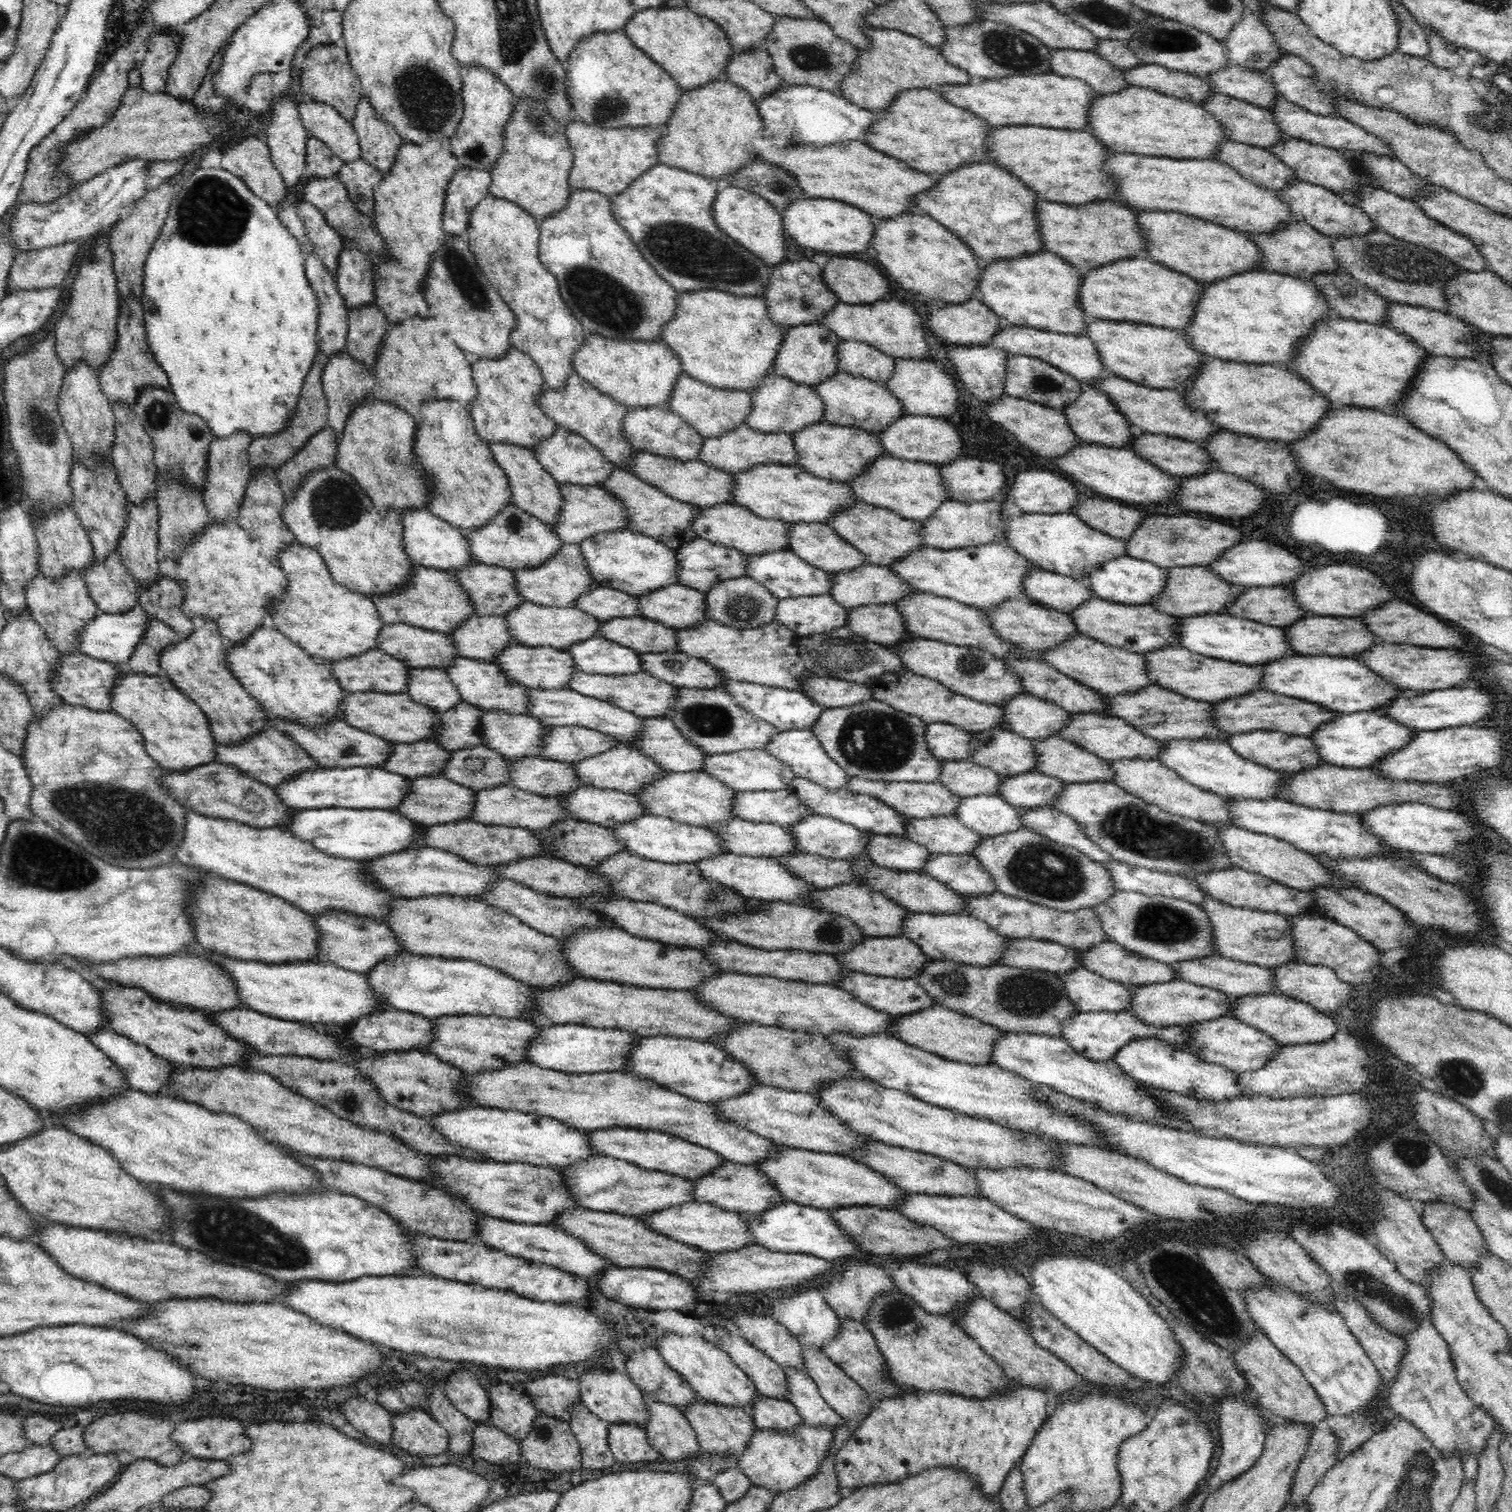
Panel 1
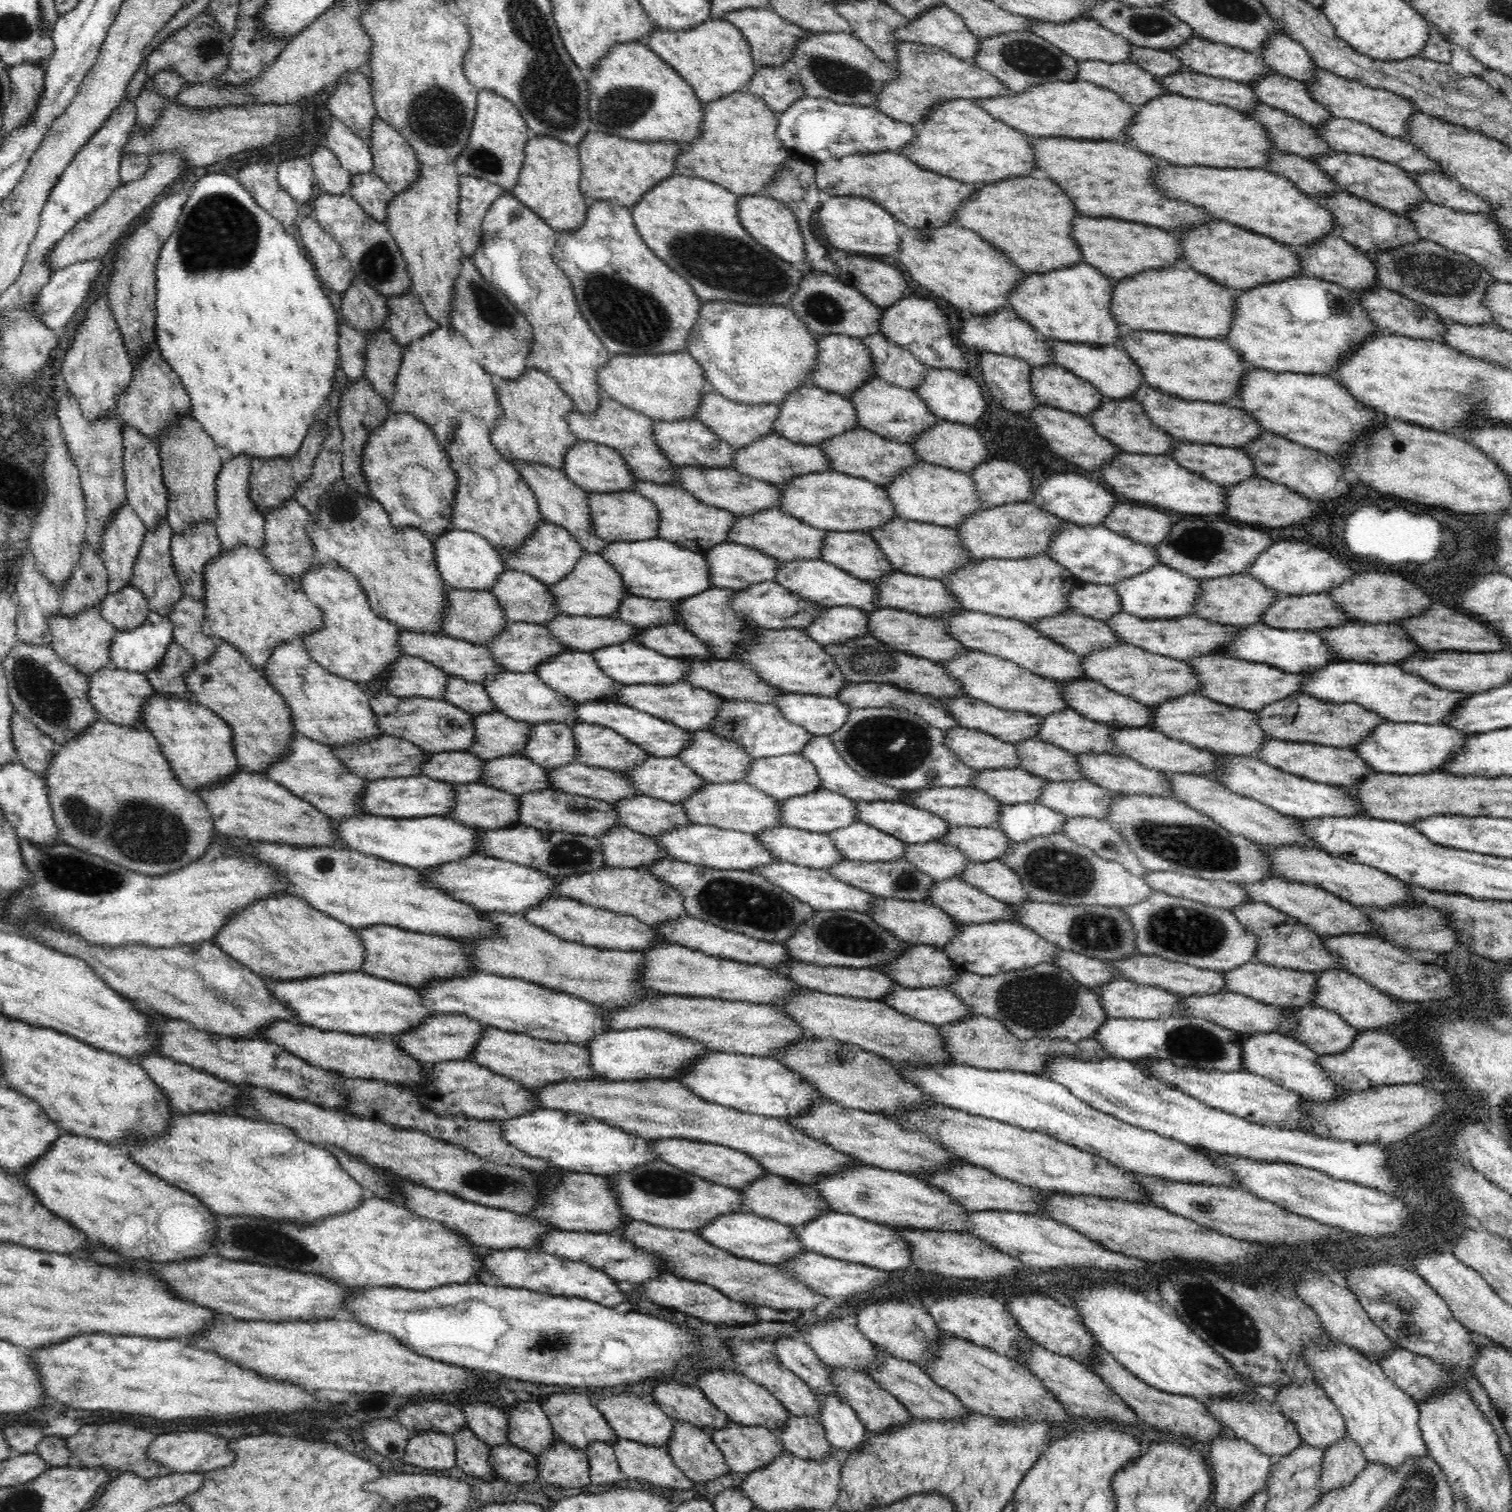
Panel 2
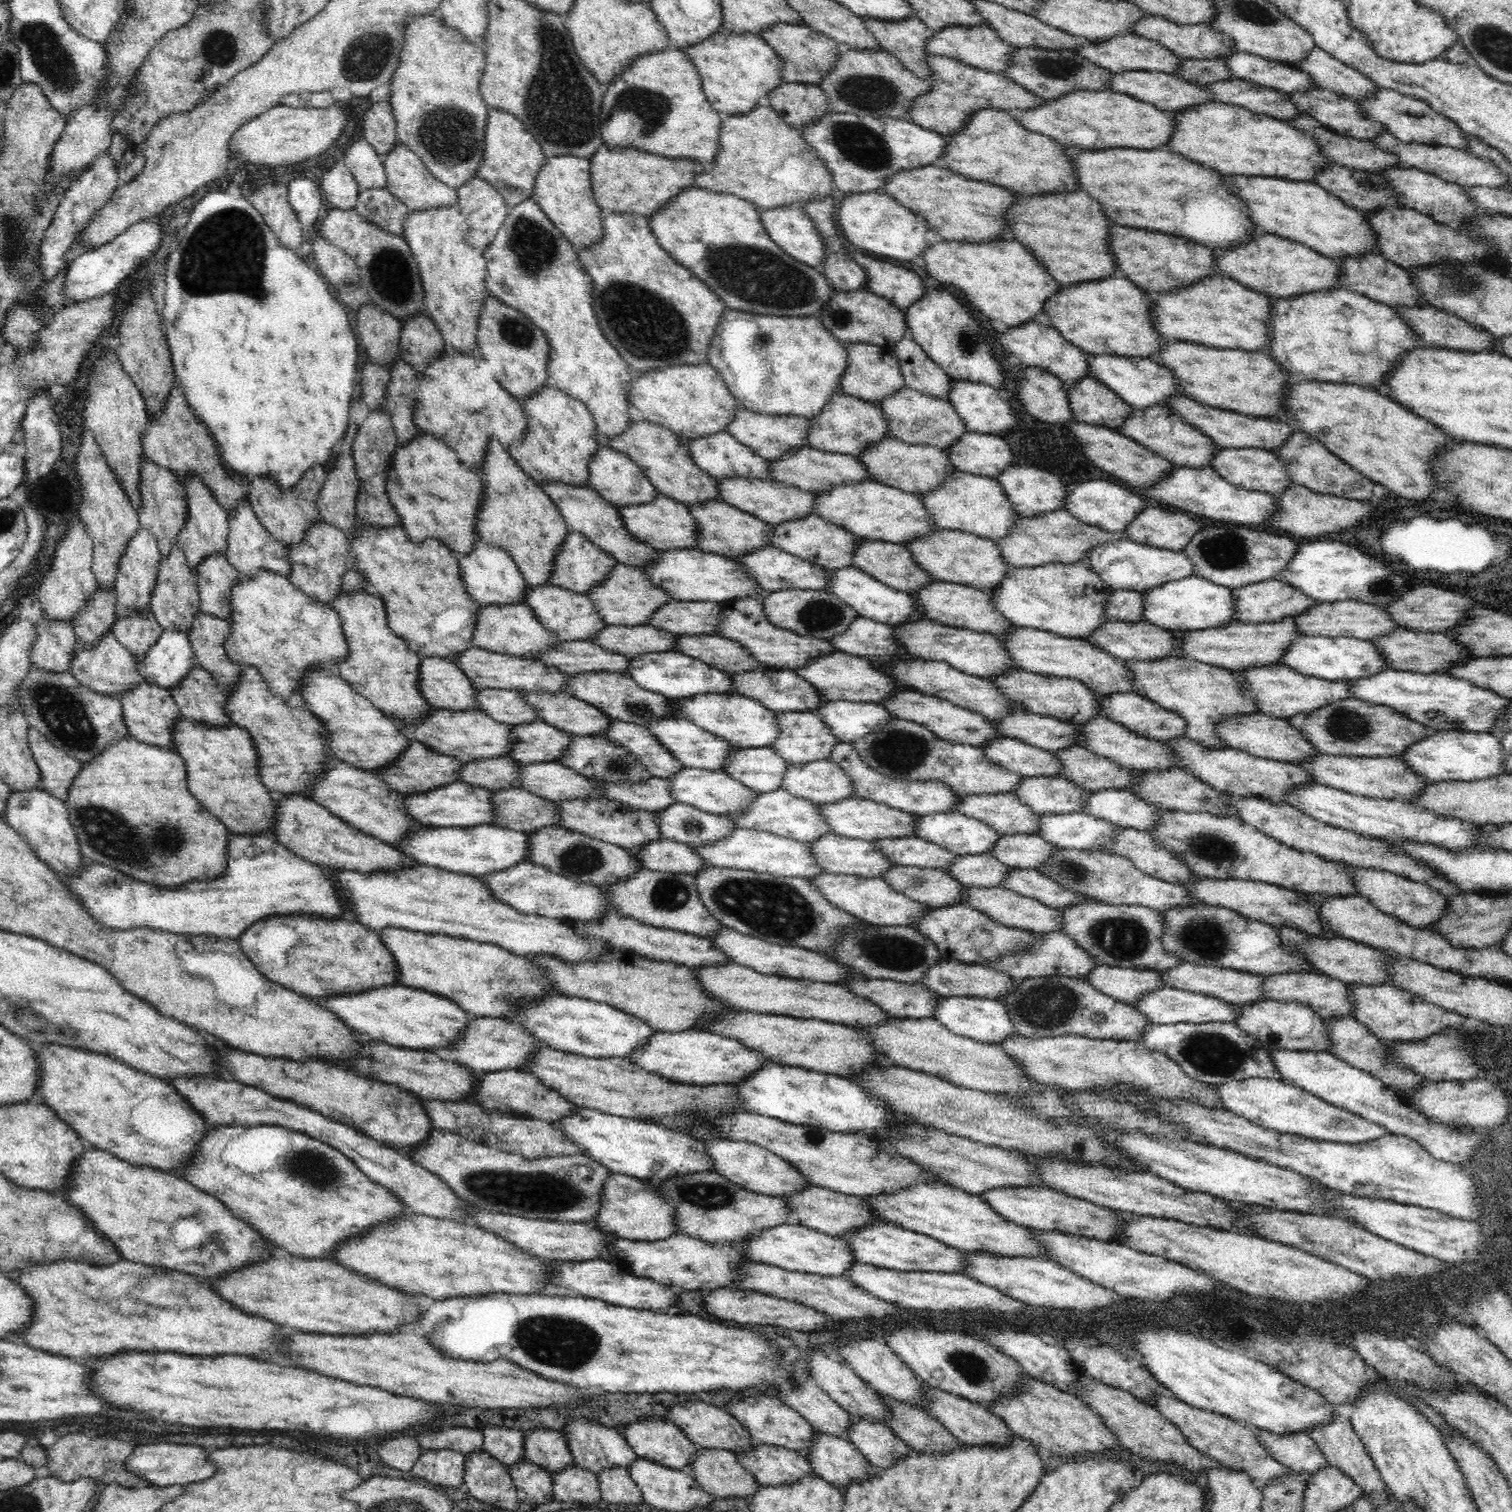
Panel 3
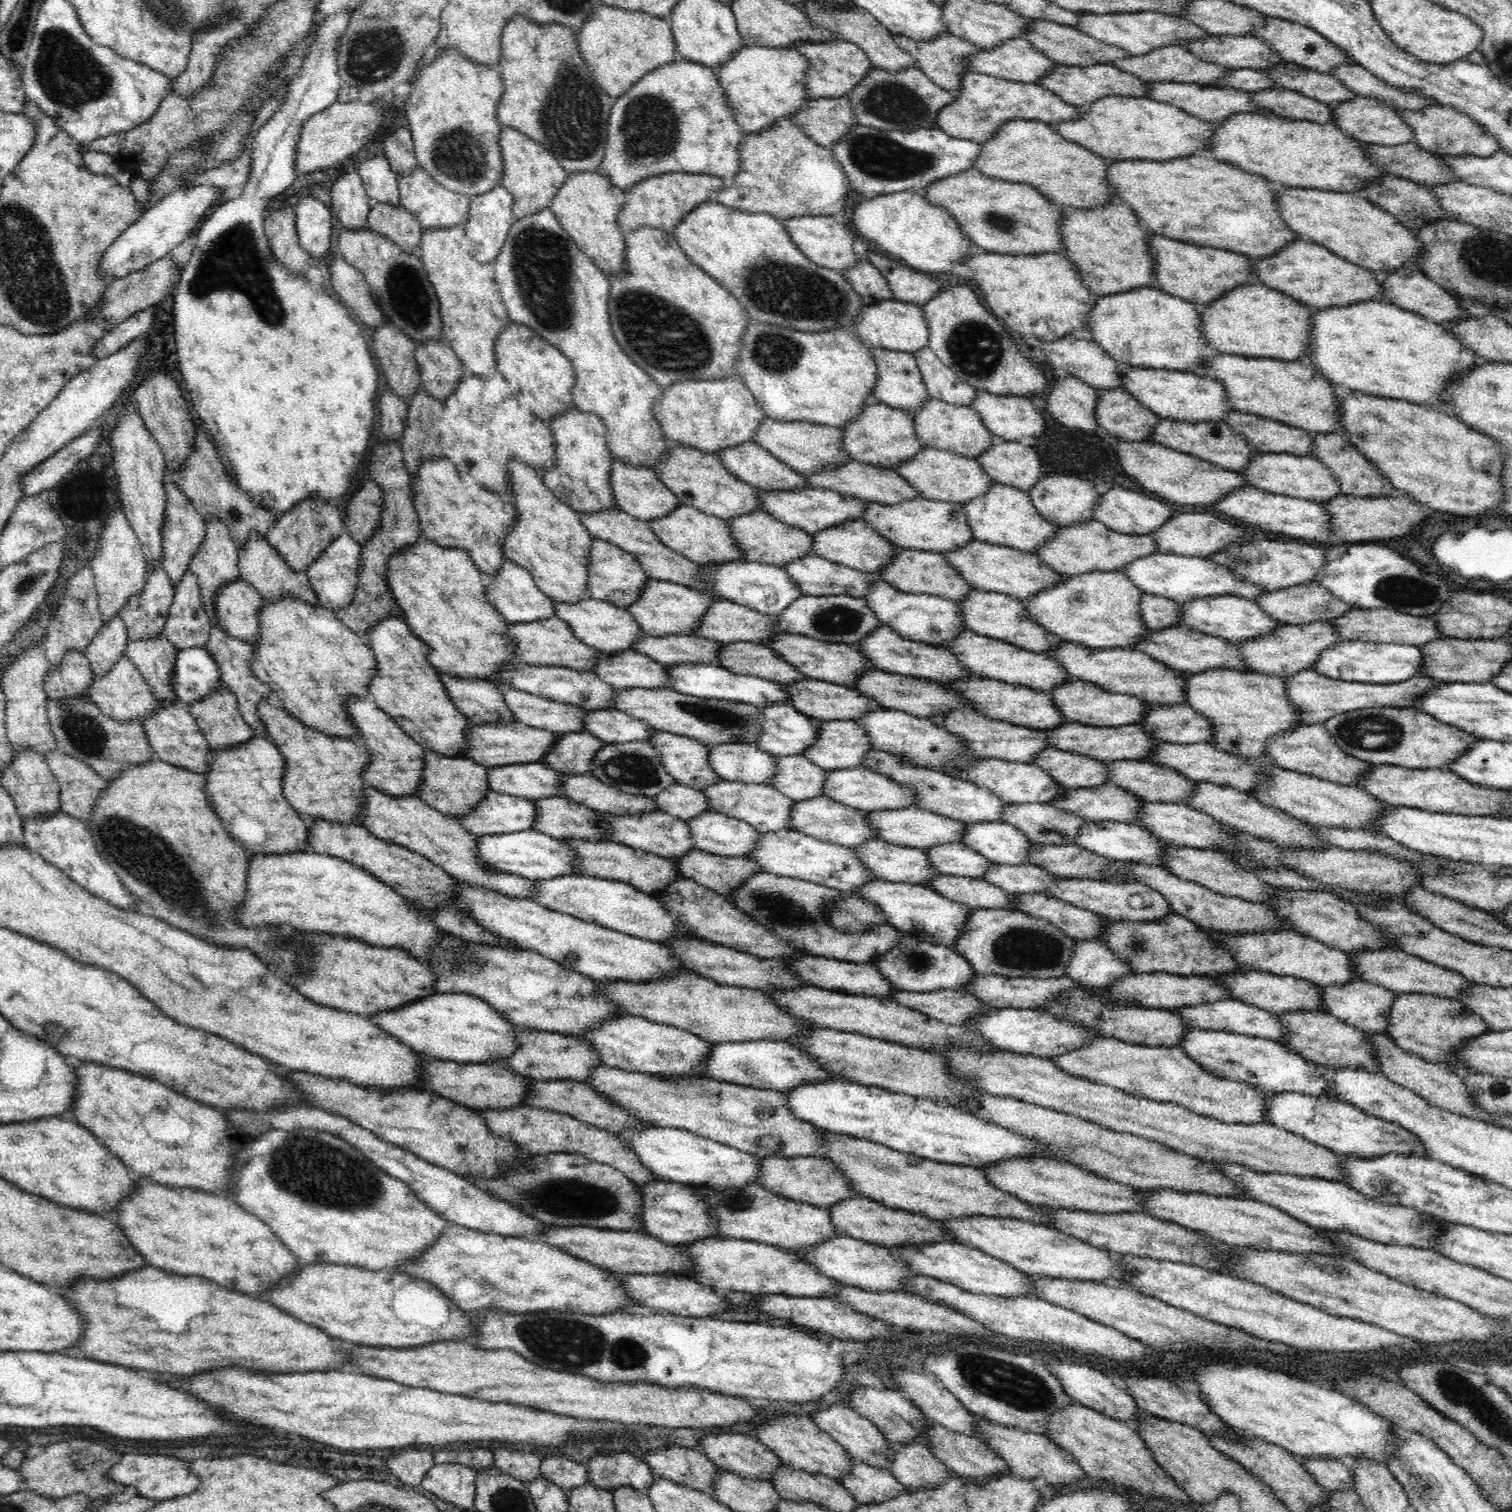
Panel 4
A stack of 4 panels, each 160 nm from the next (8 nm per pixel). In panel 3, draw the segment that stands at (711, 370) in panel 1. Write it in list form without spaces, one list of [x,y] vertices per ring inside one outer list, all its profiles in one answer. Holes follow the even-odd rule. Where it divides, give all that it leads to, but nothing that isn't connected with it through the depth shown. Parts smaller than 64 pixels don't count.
[[[726,307],[707,348],[707,360],[722,375],[741,408],[758,414],[796,415],[811,419],[822,414],[834,394],[842,393],[840,380],[848,367],[846,342],[832,336],[817,316],[760,315]]]

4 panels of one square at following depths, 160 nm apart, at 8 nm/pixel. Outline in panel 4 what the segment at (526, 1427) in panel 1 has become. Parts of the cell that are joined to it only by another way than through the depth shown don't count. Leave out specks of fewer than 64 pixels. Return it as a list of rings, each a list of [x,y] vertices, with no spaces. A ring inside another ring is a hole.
[[[559,1454],[544,1456],[542,1460],[542,1475],[564,1490],[584,1486],[590,1481],[590,1471],[584,1464],[575,1462],[572,1458],[564,1458]]]

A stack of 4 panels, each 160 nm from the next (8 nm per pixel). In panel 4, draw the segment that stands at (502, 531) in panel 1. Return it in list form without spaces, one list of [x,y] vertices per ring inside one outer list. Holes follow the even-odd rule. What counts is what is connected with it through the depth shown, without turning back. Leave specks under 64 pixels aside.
[[[592,539],[589,555],[587,590],[592,598],[622,608],[627,608],[629,604],[638,600],[639,594],[650,576],[647,576],[640,563],[631,554],[609,542]]]

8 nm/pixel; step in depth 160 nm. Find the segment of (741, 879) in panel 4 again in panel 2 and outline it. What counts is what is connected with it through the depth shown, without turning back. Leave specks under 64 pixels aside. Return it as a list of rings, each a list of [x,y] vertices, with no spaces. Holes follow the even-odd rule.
[[[614,827],[606,834],[597,836],[602,845],[604,865],[613,868],[634,868],[660,862],[674,860],[666,855],[653,837],[634,832],[628,827]]]

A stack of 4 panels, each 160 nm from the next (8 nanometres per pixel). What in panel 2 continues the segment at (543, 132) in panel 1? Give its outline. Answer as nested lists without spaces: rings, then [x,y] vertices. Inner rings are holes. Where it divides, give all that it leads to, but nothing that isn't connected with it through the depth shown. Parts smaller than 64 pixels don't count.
[[[529,130],[525,146],[526,160],[522,162],[518,180],[509,193],[533,210],[555,231],[576,230],[585,221],[588,200],[579,189],[581,163],[578,149],[550,135]]]

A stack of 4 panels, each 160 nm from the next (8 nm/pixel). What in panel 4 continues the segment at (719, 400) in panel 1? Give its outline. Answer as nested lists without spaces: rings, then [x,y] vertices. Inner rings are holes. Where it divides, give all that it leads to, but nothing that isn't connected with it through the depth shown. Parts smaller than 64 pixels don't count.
[[[766,417],[756,430],[754,443],[766,449],[774,458],[785,462],[790,468],[802,475],[819,471],[822,467],[835,467],[851,458],[842,447],[842,430],[819,425],[808,421],[776,421]]]

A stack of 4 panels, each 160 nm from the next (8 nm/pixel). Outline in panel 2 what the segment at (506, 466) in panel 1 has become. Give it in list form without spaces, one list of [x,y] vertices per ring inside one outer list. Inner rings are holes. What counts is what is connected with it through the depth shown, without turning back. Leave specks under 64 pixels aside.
[[[514,461],[513,467],[518,470],[526,484],[533,490],[534,497],[540,507],[540,516],[544,521],[548,521],[562,528],[565,528],[578,544],[590,553],[600,554],[602,549],[607,547],[608,540],[602,540],[594,534],[590,511],[588,511],[588,492],[582,487],[576,486],[562,470],[538,463],[524,461]]]

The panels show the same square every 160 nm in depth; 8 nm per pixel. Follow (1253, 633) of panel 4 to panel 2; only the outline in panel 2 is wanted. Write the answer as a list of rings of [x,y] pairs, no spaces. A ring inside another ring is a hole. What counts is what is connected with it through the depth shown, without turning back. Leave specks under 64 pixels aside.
[[[1162,563],[1130,578],[1120,579],[1113,584],[1124,611],[1143,619],[1174,618],[1194,615],[1193,608],[1198,602],[1199,579],[1174,570]]]

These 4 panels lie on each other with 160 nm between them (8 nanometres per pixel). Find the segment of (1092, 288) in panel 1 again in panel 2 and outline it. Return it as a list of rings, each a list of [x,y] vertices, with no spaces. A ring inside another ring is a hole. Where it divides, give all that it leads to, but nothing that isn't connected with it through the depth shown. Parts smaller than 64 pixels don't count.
[[[1172,266],[1148,269],[1114,283],[1110,312],[1122,327],[1214,340],[1230,330],[1236,290],[1193,269]]]

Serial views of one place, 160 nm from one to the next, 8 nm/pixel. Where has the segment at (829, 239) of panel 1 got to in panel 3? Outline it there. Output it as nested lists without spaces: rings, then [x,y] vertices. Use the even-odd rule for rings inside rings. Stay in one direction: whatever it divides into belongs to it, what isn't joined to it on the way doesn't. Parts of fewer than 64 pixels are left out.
[[[885,192],[852,193],[839,205],[835,217],[843,236],[854,246],[868,252],[911,261],[921,256],[923,250],[937,239],[921,216],[904,208]]]

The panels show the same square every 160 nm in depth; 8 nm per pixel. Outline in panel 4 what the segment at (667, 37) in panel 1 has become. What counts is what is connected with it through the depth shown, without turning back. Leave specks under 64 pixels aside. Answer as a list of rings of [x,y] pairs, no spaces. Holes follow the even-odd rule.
[[[745,46],[714,71],[735,121],[749,134],[761,134],[763,128],[776,121],[790,119],[805,105],[805,100],[810,99],[803,82],[807,58],[794,48]]]

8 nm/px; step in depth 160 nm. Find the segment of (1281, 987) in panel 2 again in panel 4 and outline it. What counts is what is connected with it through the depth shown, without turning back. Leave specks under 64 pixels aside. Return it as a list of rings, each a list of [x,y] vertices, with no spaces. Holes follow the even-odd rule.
[[[1348,982],[1344,986],[1330,984],[1322,986],[1322,1004],[1328,1014],[1338,1018],[1340,1022],[1356,1027],[1366,1033],[1386,1034],[1387,1018],[1389,1010],[1397,995],[1390,990],[1384,989],[1381,985],[1374,985],[1368,982]]]

